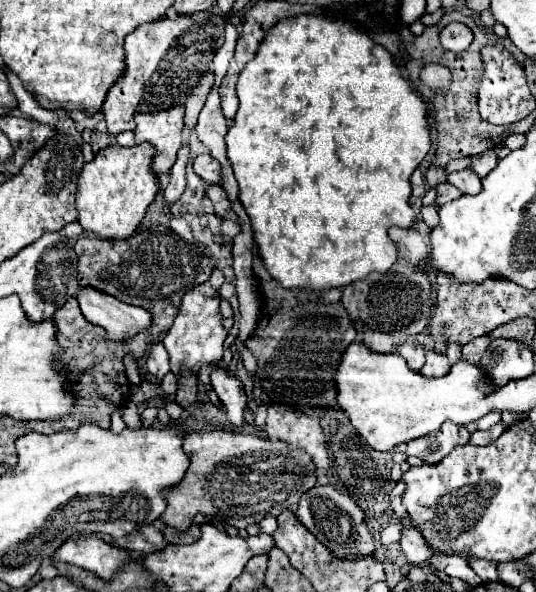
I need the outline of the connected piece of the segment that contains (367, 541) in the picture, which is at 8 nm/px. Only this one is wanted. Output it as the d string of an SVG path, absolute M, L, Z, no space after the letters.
M315 485L309 493L301 495L295 517L337 557L341 559L359 559L373 553L373 535L363 521L363 511L353 503L351 497L337 491L335 485Z

